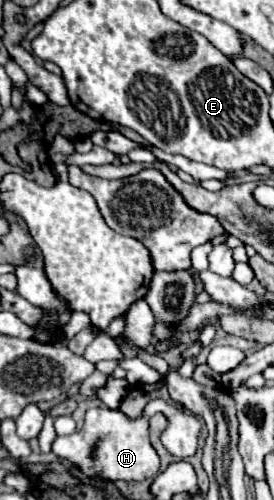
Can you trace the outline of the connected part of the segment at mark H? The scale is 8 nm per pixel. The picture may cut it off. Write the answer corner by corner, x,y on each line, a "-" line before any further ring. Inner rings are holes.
93,408
85,418
83,430
69,436
55,438
53,454
79,466
87,476
99,474
103,480
143,480
155,476
159,470
159,456
149,442
147,420
149,420
149,412
143,412
141,420
131,422
119,410
-
93,448
97,448
95,460
89,458
89,452

